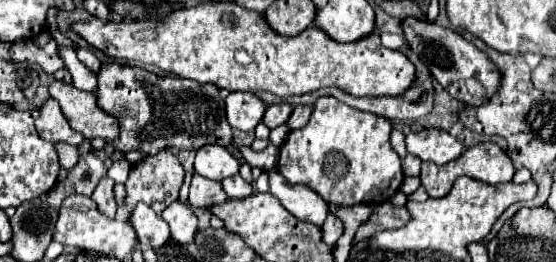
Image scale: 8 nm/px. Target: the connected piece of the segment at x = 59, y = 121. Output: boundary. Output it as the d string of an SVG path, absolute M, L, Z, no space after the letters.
M49 98L41 106L41 116L35 120L35 126L37 126L39 136L49 142L67 142L67 144L79 146L85 140L81 134L71 130L59 104L53 98Z

